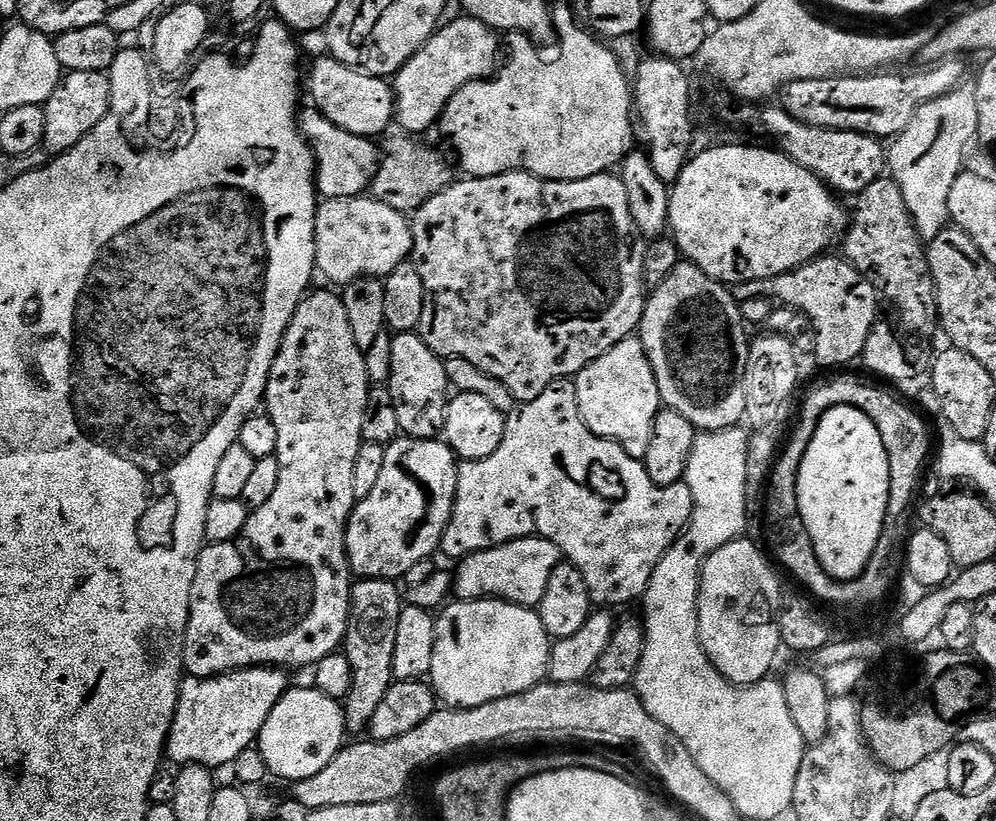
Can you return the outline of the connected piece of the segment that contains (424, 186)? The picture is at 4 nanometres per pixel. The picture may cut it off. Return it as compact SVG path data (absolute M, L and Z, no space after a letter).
M389 135L383 141L385 144L382 144L380 169L374 178L370 192L378 202L386 206L394 206L394 210L399 212L411 214L419 210L422 202L434 198L434 194L449 188L454 182L454 175L452 176L452 168L448 165L447 158L438 149L419 144L416 141L419 139L411 135L399 135Z

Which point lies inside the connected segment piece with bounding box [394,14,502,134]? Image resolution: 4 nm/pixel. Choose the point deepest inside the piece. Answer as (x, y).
(465, 50)

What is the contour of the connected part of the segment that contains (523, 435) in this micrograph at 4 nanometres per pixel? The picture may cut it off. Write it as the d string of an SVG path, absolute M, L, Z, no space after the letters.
M575 379L555 380L550 386L546 386L546 390L542 390L542 394L538 394L538 398L520 404L514 411L507 413L504 421L502 446L498 446L498 450L494 454L490 454L490 458L466 460L459 465L458 490L456 491L454 510L446 530L442 534L439 551L441 553L445 552L453 562L459 562L475 552L497 548L506 542L524 540L527 536L539 536L542 540L552 540L554 546L558 546L561 557L567 563L573 564L582 574L582 578L586 578L586 586L593 605L628 604L631 600L639 601L643 597L644 591L650 586L650 578L654 574L658 562L662 562L666 550L670 550L672 543L687 528L688 523L692 520L693 510L694 498L690 494L690 486L687 482L671 484L665 488L655 484L641 461L630 458L630 454L626 454L626 450L622 450L620 444L615 444L613 440L603 440L601 436L596 436L589 430L578 410Z

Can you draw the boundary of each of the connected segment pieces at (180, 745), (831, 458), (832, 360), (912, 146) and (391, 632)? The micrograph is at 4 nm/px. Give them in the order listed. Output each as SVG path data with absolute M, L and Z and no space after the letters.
M275 666L239 668L236 672L225 672L223 676L188 676L180 685L178 706L166 745L167 759L172 759L176 766L200 764L213 770L219 770L223 764L224 767L231 766L242 750L253 747L259 741L262 726L266 726L266 718L270 718L270 710L274 710L274 706L278 706L281 698L288 693L288 676L285 669Z
M839 404L830 410L816 423L816 429L812 432L810 446L806 446L806 458L802 458L802 466L798 470L798 519L806 526L810 534L810 542L814 542L814 554L818 554L818 562L822 562L822 568L835 580L855 582L860 579L868 568L870 558L878 546L878 540L884 529L884 519L888 517L888 498L892 495L892 475L890 474L890 462L886 454L886 446L882 442L882 434L878 434L878 426L862 410L858 410L849 404Z
M836 254L818 256L809 264L769 280L751 280L735 285L731 294L738 302L767 297L789 308L797 308L807 316L811 335L816 335L817 358L824 364L848 364L863 357L866 338L876 325L876 311L882 300L867 276L863 276L847 259L832 255Z
M961 86L942 98L926 102L918 114L910 118L910 126L906 126L906 130L902 130L902 134L891 141L892 148L890 144L887 149L887 171L902 190L906 210L910 210L914 226L925 242L938 238L938 234L949 227L950 186L954 186L965 167L964 151L971 140L977 139L977 130L976 89Z
M357 579L352 585L352 601L348 615L348 629L342 651L354 670L354 682L347 700L343 701L344 723L347 731L363 733L374 710L378 710L386 690L394 682L394 642L398 635L398 618L402 607L402 592L391 580Z

